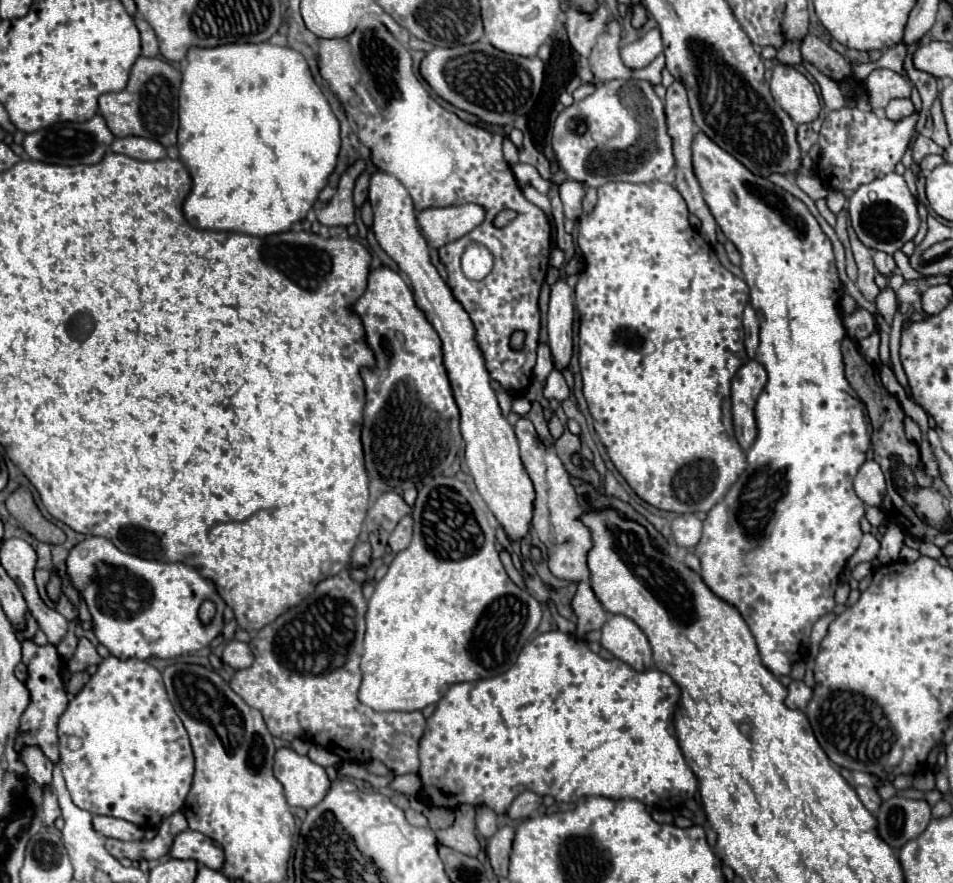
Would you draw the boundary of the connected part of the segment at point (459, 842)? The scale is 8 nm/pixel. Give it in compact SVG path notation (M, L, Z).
M459 807L455 815L455 823L449 829L437 831L439 843L445 843L465 855L477 855L479 843L475 839L475 807Z

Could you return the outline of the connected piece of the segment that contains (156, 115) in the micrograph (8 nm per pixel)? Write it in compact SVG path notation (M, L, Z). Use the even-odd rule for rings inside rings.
M139 57L131 69L127 87L119 93L105 93L99 97L99 115L107 121L107 127L111 129L111 133L115 137L135 135L135 137L153 139L153 141L161 143L163 147L173 147L173 145L177 145L177 129L179 129L179 117L177 117L179 85L181 85L181 73L173 65L165 63L159 57L155 57L155 59Z

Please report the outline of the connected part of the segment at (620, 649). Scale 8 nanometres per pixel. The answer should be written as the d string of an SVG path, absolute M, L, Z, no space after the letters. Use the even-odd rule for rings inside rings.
M613 615L607 619L601 631L601 645L617 659L627 663L635 671L649 671L653 667L651 645L645 633L629 617Z

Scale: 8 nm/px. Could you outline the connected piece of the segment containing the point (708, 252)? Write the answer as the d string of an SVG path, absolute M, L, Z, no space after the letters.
M607 183L597 189L597 205L593 211L585 213L579 219L579 235L577 245L583 253L583 273L579 273L579 281L575 287L575 305L579 311L579 365L583 375L583 395L587 399L595 431L605 445L609 459L623 475L623 479L631 485L631 489L649 505L673 513L697 513L709 511L737 481L737 477L745 471L747 461L739 443L733 435L731 423L731 379L739 367L743 367L749 359L745 355L745 333L741 325L743 309L749 303L749 287L743 279L735 277L731 271L723 269L713 249L695 233L689 223L687 203L681 193L671 183Z

